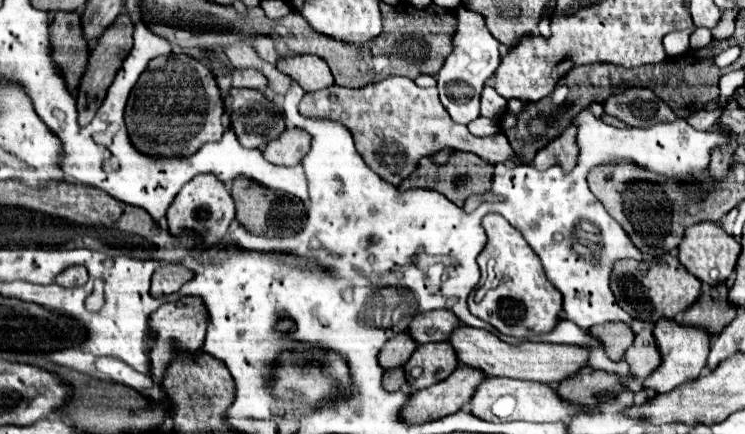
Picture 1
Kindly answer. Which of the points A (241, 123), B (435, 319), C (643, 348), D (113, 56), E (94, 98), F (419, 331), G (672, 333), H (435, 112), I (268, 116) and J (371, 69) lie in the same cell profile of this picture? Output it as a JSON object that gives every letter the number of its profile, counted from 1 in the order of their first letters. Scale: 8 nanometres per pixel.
{"A":1,"B":2,"C":3,"D":4,"E":4,"F":2,"G":5,"H":6,"I":1,"J":7}

